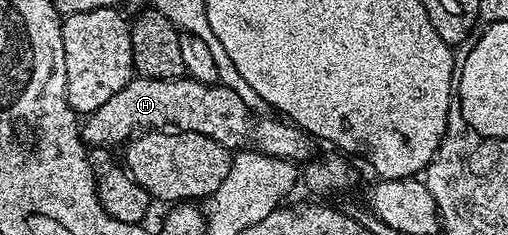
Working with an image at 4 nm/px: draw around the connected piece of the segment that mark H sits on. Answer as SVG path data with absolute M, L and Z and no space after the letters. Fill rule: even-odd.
M135 76L125 88L121 88L121 92L109 96L101 108L86 115L81 133L88 147L122 147L140 132L174 128L209 136L209 140L217 140L217 144L232 152L260 151L294 164L306 163L312 157L313 139L306 130L282 117L262 118L255 113L259 112L241 100L235 90L222 84L208 84L186 76L165 80Z

